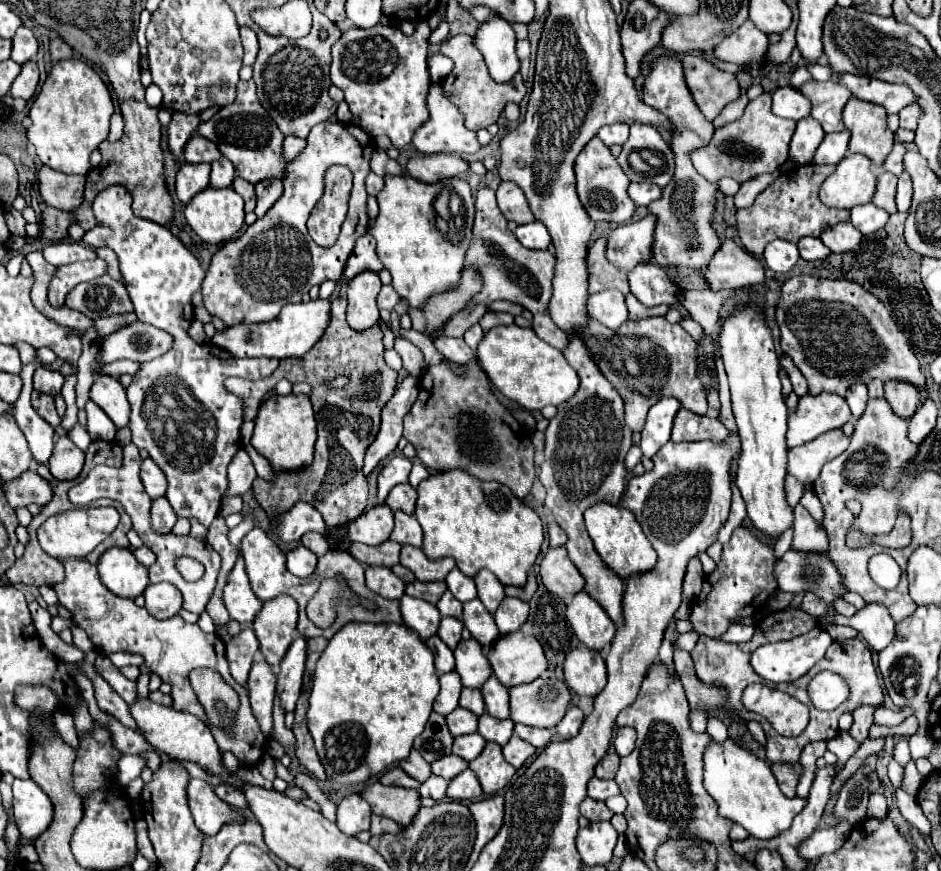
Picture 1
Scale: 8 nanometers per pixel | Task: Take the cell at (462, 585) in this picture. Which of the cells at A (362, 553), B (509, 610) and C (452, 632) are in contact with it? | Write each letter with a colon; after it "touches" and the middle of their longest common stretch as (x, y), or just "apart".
A: apart
B: apart
C: apart

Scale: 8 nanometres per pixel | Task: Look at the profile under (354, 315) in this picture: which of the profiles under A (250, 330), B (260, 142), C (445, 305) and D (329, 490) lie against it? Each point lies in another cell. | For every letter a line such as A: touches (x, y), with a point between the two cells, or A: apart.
A: apart
B: apart
C: apart
D: touches (350, 325)

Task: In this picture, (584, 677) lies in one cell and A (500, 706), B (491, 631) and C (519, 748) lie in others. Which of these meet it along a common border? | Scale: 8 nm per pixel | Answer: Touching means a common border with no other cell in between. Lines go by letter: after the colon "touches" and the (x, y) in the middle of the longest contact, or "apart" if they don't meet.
A: apart
B: apart
C: apart

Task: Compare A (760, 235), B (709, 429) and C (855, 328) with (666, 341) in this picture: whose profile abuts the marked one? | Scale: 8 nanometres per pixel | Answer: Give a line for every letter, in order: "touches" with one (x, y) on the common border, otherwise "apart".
A: apart
B: touches (694, 412)
C: apart

